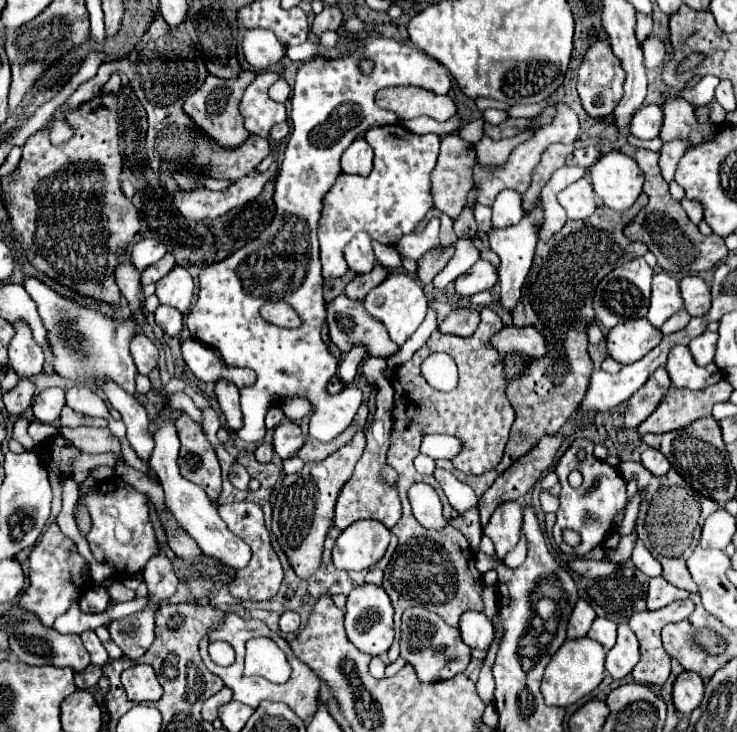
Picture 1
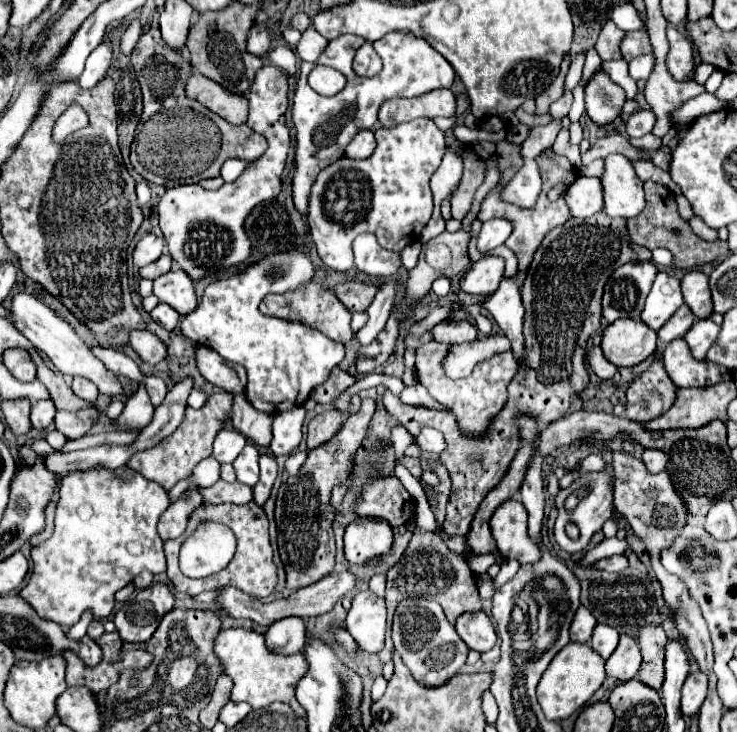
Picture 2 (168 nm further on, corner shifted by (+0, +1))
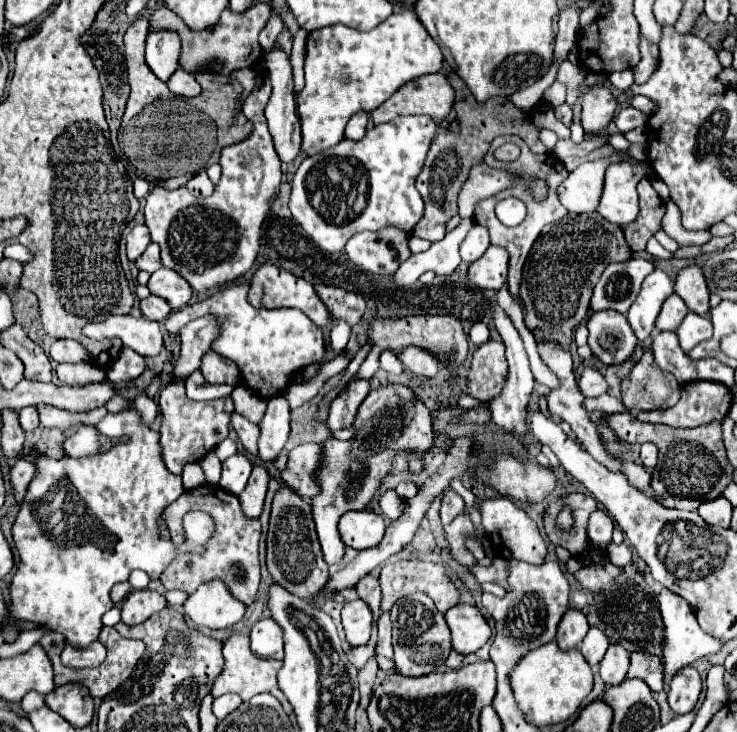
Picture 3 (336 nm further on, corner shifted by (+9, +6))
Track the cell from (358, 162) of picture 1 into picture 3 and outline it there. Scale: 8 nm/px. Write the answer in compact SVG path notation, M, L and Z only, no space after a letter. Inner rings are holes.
M366 112L354 114L354 116L350 118L350 122L348 122L348 126L346 126L344 136L346 136L348 140L360 140L360 138L364 138L364 134L366 134L366 124L368 124L368 114L366 114Z

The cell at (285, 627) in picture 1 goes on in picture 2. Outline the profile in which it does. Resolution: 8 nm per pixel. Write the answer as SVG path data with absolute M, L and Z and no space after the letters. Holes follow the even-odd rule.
M297 617L279 619L265 631L265 645L279 655L301 653L305 647L305 621Z

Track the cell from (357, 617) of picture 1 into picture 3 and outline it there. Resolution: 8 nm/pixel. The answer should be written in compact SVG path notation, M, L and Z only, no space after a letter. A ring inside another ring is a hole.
M352 600L342 608L342 626L346 632L346 640L352 646L364 646L370 640L372 630L372 610L366 602Z

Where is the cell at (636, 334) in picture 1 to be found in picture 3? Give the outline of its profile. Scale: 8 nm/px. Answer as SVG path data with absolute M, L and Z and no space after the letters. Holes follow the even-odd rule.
M612 310L594 312L588 320L588 330L588 346L592 354L608 366L624 364L638 346L638 338L632 334L626 316Z

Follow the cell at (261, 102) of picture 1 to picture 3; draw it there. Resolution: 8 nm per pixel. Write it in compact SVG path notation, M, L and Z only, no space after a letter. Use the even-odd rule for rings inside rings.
M260 78L256 86L242 104L242 114L254 124L254 132L244 142L222 148L222 178L214 194L196 198L186 186L176 190L154 186L146 198L146 226L162 250L162 264L182 274L198 292L230 284L252 268L260 248L260 226L280 188L282 162L264 118L272 86L268 78Z

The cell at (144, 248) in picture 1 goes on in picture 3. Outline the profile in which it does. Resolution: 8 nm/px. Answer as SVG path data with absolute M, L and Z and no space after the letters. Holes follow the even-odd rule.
M134 226L130 230L130 234L126 236L126 254L128 254L128 260L136 260L138 256L142 256L142 252L148 248L150 244L150 234L148 234L148 228L146 226Z

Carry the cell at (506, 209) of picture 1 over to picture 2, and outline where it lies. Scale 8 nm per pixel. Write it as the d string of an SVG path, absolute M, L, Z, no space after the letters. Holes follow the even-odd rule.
M505 219L485 221L483 227L481 227L481 233L477 237L479 253L489 253L495 247L503 245L505 239L511 235L511 229L513 229L513 225L509 221L505 221Z

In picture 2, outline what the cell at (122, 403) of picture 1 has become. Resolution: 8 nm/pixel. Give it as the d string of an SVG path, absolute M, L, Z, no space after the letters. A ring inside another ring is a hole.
M17 293L15 299L13 299L13 305L11 305L11 313L13 313L13 319L15 319L15 327L25 333L25 337L41 351L45 353L53 365L57 367L59 373L63 375L81 375L81 377L87 377L89 381L93 381L99 389L99 393L105 393L105 395L121 395L123 393L123 387L119 383L119 379L105 369L105 365L91 355L91 349L89 345L85 345L73 331L73 327L63 321L61 317L57 317L53 313L53 309L49 309L47 305L43 305L37 297L33 295L27 295L27 293Z

